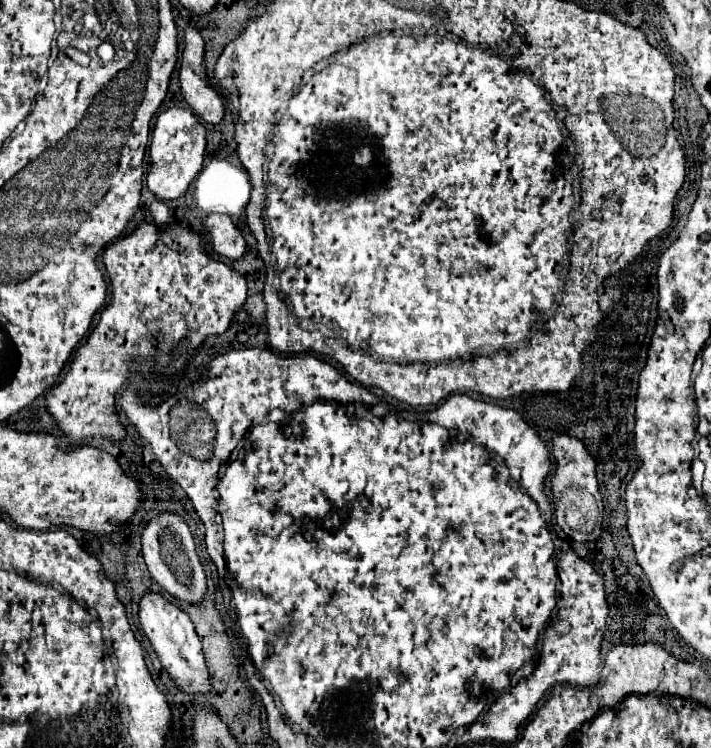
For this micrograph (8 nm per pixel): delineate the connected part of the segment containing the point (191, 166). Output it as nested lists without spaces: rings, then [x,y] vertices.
[[[170,107],[164,113],[160,113],[150,143],[150,171],[146,177],[148,189],[164,201],[184,195],[194,177],[202,169],[204,149],[206,149],[206,129],[192,109]]]

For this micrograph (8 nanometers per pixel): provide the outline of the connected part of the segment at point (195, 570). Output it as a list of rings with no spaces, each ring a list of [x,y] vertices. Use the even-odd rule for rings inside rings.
[[[166,513],[156,519],[152,519],[142,533],[142,555],[146,559],[150,577],[162,587],[162,591],[170,593],[172,597],[186,601],[190,605],[200,605],[206,597],[208,585],[206,585],[206,571],[200,563],[194,547],[192,533],[186,523],[182,523],[182,517]]]

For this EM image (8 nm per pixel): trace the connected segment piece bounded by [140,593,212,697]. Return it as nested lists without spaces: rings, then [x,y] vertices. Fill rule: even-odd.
[[[146,593],[140,599],[140,623],[162,663],[162,669],[170,675],[170,679],[176,683],[176,687],[188,695],[208,697],[212,691],[210,675],[208,675],[208,667],[204,663],[202,643],[194,631],[190,617],[178,605],[164,599],[160,593]]]

